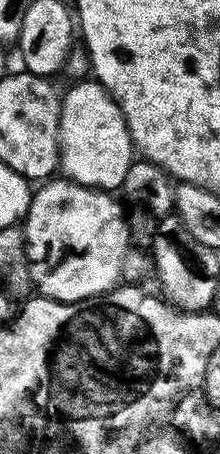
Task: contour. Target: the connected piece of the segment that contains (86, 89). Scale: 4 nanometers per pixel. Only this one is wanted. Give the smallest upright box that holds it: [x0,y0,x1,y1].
[60,80,135,192]

